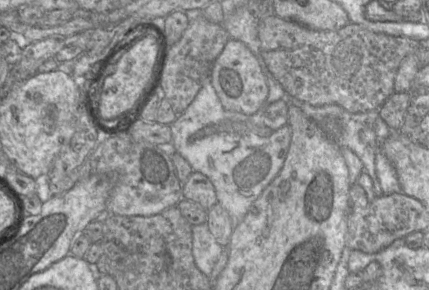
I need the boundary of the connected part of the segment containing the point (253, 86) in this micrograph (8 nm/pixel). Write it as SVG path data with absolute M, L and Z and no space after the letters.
M228 40L212 66L210 79L226 110L252 115L266 103L269 89L258 58L239 40Z

